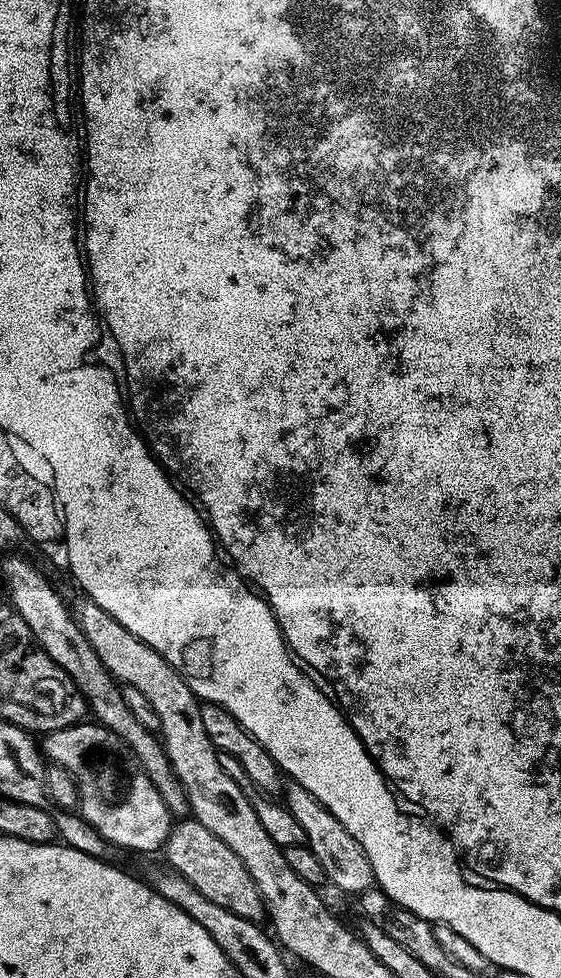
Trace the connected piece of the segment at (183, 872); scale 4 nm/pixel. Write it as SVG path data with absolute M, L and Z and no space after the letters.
M184 818L168 833L168 840L162 849L162 856L168 859L167 867L177 872L198 894L206 894L210 902L218 902L218 906L226 906L226 910L234 910L247 920L263 921L266 916L263 901L260 900L258 886L254 886L254 878L250 878L250 870L242 866L242 858L226 846L226 842L214 838L206 826L197 820Z

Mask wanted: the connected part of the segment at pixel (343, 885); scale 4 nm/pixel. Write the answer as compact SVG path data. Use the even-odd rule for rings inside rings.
M295 782L285 783L282 788L283 796L283 803L290 810L290 814L298 818L298 826L306 830L306 846L314 854L314 858L322 862L327 883L353 894L367 892L373 887L370 858L366 858L362 846L358 846L350 830L346 830L346 826L342 826L342 822L338 822L338 818L334 818L334 814L330 814L330 810L326 810L326 806L322 806L322 802L318 802L318 798L314 798L314 794L310 794L302 785Z

